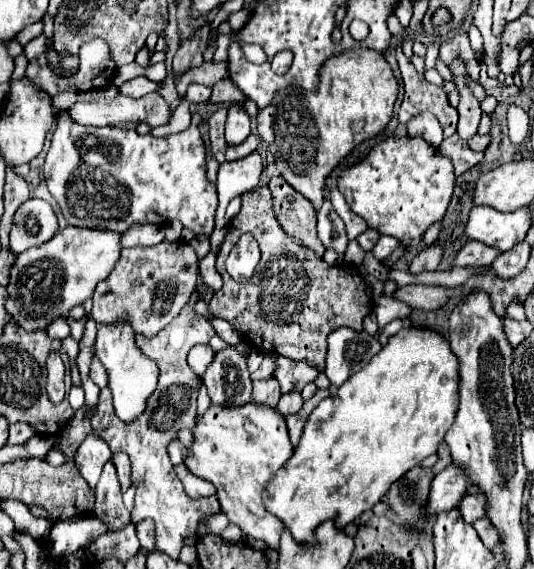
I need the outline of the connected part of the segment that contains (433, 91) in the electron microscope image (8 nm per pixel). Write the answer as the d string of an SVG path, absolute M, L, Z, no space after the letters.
M397 47L397 59L399 69L405 83L405 97L399 107L399 121L405 125L419 113L431 113L437 117L437 121L443 127L443 135L451 137L457 129L459 113L455 107L451 107L447 99L447 91L443 87L437 87L433 83L427 83L421 79L415 71L415 67L409 63L409 59L403 55L401 47Z

